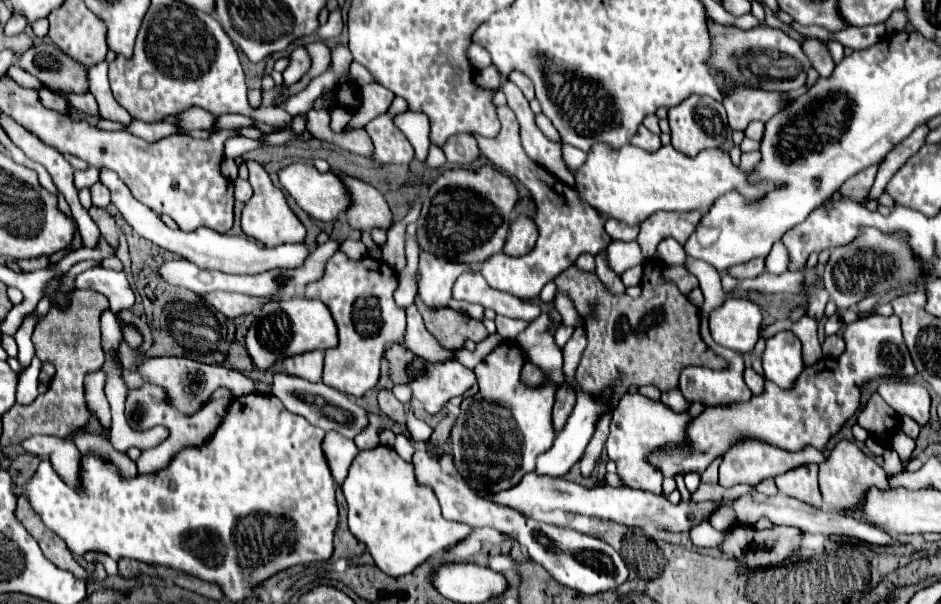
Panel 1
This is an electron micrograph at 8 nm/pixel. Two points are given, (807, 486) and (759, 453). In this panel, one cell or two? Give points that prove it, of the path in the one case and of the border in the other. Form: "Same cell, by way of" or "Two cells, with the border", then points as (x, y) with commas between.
Two cells, with the border (775, 479), (777, 476), (786, 474), (787, 472), (794, 470), (795, 468), (800, 468), (807, 464), (818, 465)

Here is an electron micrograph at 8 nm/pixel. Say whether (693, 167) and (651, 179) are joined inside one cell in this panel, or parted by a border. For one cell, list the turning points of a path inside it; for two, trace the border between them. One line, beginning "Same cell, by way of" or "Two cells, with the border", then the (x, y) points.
Same cell, by way of (661, 176)

